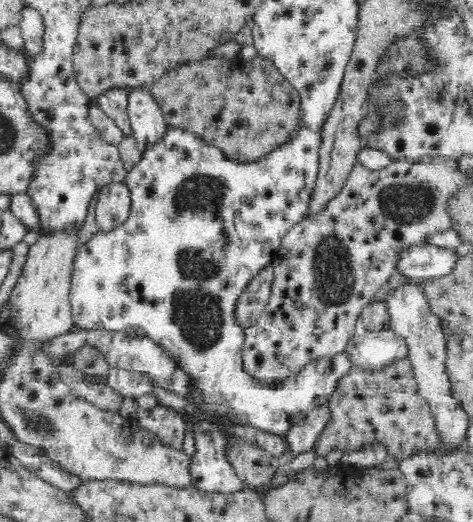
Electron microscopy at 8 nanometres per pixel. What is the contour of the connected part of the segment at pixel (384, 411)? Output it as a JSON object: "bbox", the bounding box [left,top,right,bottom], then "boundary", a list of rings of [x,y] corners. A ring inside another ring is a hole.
{"bbox":[314,356,441,460],"boundary":[[[408,356],[393,360],[381,369],[352,366],[348,375],[340,380],[328,404],[332,417],[314,447],[316,456],[325,457],[336,449],[343,453],[361,449],[375,440],[388,447],[390,456],[398,460],[412,455],[418,449],[441,450],[433,415],[427,401],[419,394],[415,368]]]}

